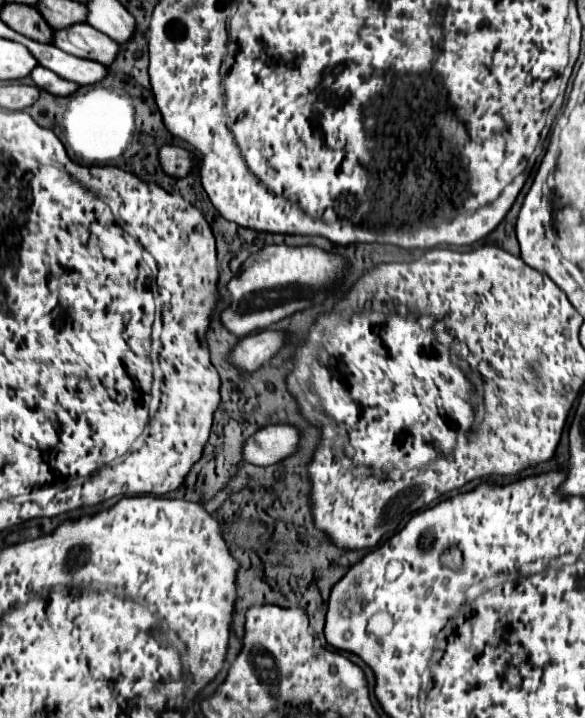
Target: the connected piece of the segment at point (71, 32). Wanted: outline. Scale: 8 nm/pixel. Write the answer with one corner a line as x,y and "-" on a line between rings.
88,23
72,25
64,31
54,31
54,45
74,57
92,59
106,67
110,67
120,53
120,43

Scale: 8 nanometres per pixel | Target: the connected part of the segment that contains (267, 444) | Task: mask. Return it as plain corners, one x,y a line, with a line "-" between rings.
268,425
256,431
244,445
244,459
254,465
274,465
300,447
300,431
294,425

